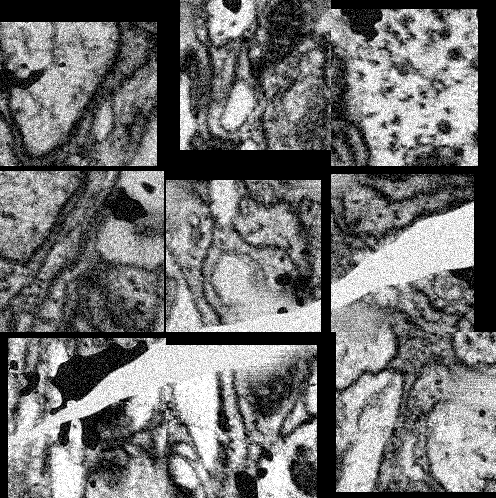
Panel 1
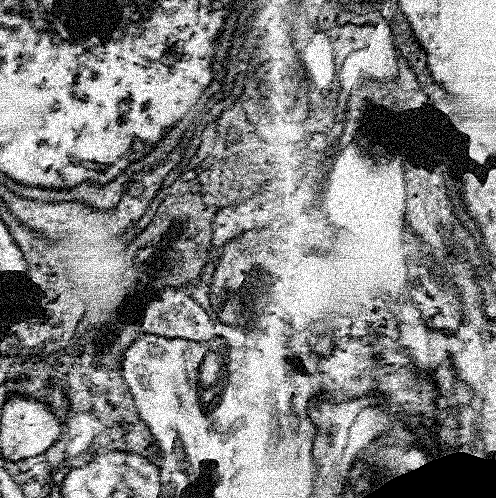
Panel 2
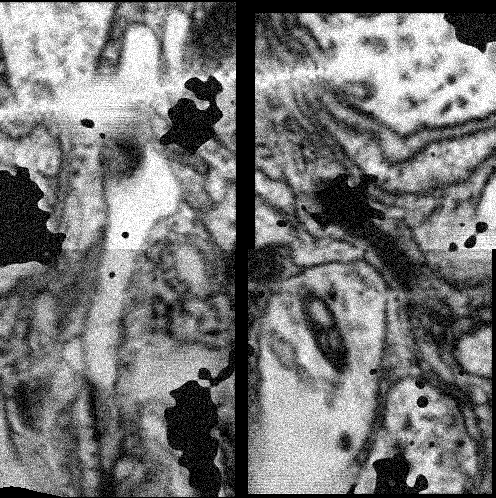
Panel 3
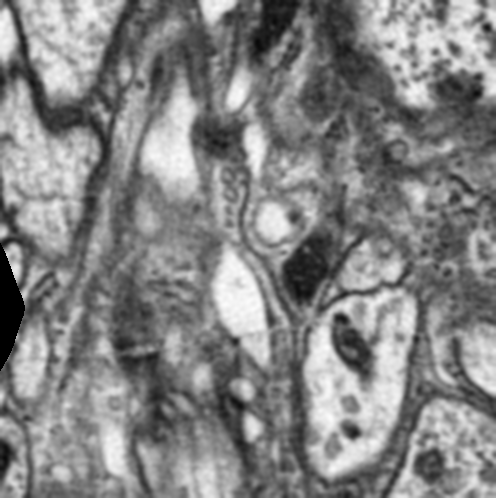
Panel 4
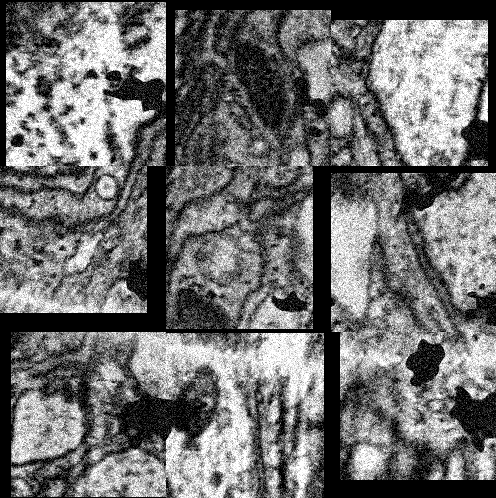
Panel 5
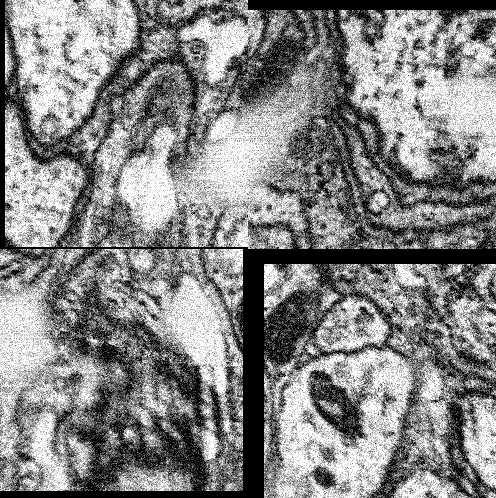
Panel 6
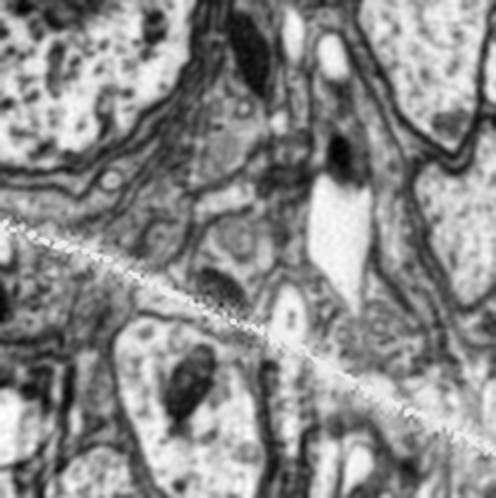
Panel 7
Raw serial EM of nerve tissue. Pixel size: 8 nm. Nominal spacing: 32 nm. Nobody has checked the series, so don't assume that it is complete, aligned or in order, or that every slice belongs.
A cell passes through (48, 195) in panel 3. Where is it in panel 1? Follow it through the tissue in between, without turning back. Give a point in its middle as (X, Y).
(18, 194)

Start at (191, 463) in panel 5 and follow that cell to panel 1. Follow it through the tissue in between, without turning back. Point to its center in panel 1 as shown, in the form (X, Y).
(310, 497)

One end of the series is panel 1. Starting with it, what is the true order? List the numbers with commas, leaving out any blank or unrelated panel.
1, 4, 6, 5, 7, 2, 3

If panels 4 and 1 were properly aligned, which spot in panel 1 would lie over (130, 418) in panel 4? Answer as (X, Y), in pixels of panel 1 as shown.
(86, 464)

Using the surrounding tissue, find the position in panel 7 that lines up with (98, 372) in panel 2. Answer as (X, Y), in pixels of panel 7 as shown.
(88, 362)

